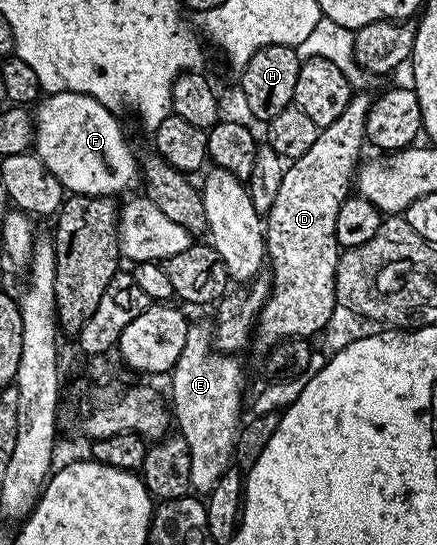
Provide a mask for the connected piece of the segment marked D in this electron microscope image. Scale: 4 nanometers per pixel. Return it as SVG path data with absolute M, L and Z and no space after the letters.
M361 90L354 94L343 109L343 114L331 122L331 126L320 129L315 138L315 146L307 150L297 160L286 167L283 182L279 182L279 191L275 193L275 203L264 217L265 255L268 271L273 271L273 280L269 284L269 297L261 307L255 327L251 333L252 347L257 347L264 354L281 343L282 340L294 338L313 338L320 328L329 324L333 311L338 311L335 294L335 274L339 259L339 245L335 238L335 218L339 215L339 206L351 194L351 185L355 180L355 169L358 167L357 155L361 147L366 147L365 127L371 96L368 91Z

